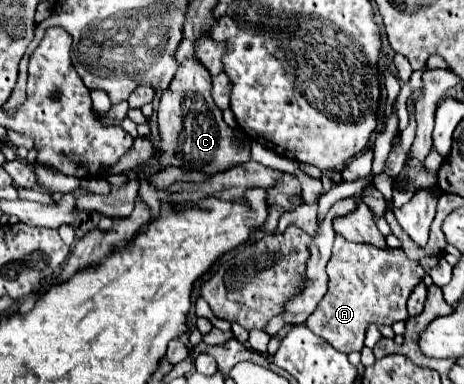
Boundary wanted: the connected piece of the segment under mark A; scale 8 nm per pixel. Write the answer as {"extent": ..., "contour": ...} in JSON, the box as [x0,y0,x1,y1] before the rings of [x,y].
{"extent":[307,237,423,353],"contour":[[[335,237],[333,253],[327,263],[329,291],[309,315],[307,327],[321,335],[331,347],[341,353],[361,351],[365,331],[371,323],[393,325],[407,319],[407,299],[417,283],[423,281],[423,267],[417,261],[407,259],[403,249],[377,249],[373,245],[361,245]]]}

